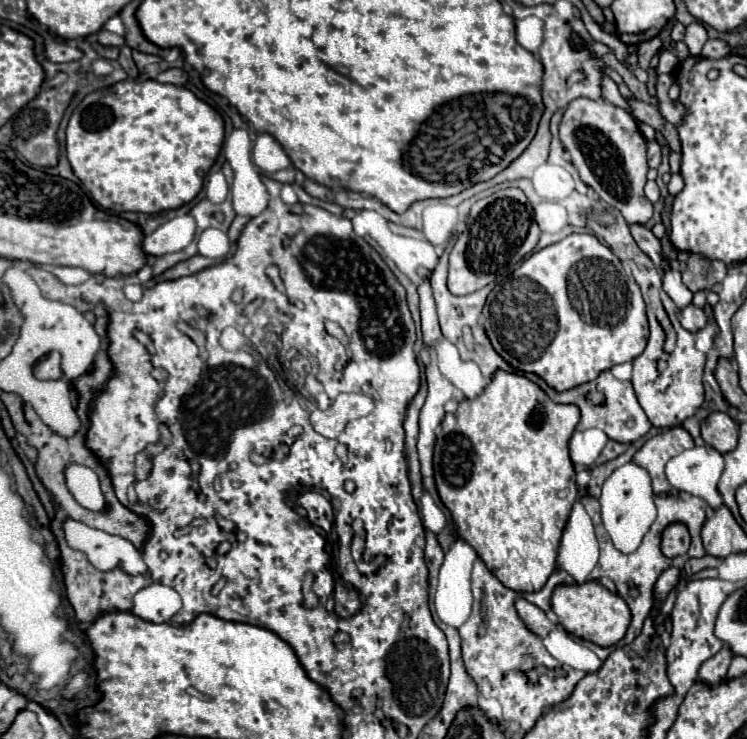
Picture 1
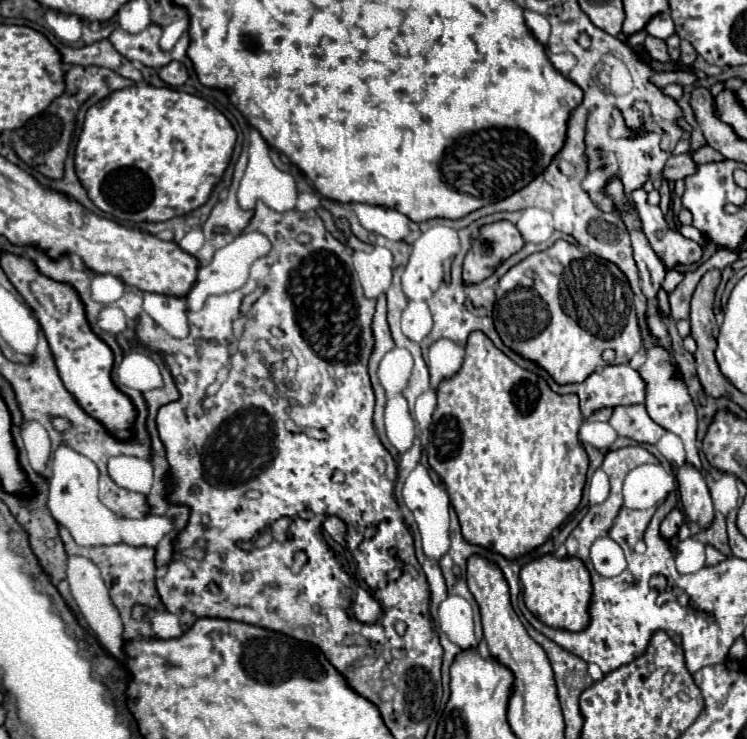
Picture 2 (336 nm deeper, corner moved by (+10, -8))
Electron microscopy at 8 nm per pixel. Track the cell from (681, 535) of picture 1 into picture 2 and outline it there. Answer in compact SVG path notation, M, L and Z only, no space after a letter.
M674 508L674 510L664 518L664 522L662 522L662 526L660 526L660 536L662 536L664 540L674 538L674 536L678 534L678 528L682 526L682 522L684 522L684 518L682 518L680 510Z

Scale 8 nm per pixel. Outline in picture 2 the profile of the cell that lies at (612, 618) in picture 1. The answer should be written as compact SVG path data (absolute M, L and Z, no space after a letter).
M542 556L532 560L520 570L520 582L524 588L526 608L546 626L580 632L590 624L590 604L592 604L592 580L590 572L582 560Z

